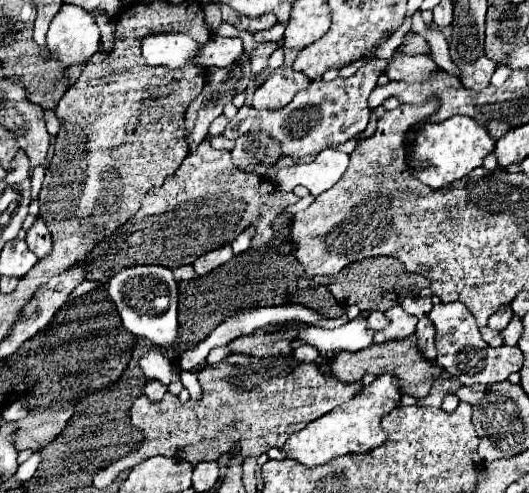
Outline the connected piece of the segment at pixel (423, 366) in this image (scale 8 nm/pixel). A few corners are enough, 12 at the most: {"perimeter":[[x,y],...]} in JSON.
{"perimeter":[[414,336],[336,354],[330,374],[358,382],[390,374],[400,392],[426,396],[444,370]]}

